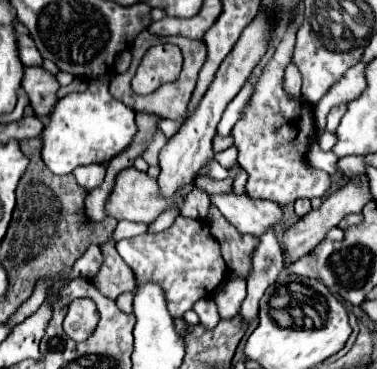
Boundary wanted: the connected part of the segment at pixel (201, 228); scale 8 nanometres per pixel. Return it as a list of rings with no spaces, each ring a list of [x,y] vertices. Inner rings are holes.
[[[180,215],[174,221],[174,225],[164,229],[162,233],[140,235],[118,241],[116,251],[134,271],[137,284],[154,281],[156,285],[162,287],[172,317],[182,317],[188,309],[192,309],[192,305],[198,299],[212,295],[212,291],[214,294],[216,287],[226,279],[226,263],[220,255],[220,245],[210,233],[206,221],[188,219]],[[152,259],[154,259],[154,269],[168,269],[168,273],[152,271]]]

